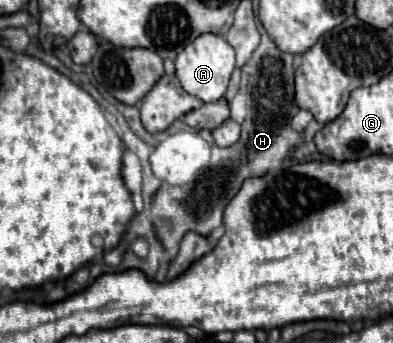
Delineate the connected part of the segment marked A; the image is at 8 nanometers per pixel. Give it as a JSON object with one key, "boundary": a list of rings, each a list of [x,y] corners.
{"boundary":[[[204,33],[198,35],[188,47],[184,47],[184,51],[176,57],[176,77],[180,79],[182,87],[190,93],[196,95],[198,99],[202,99],[204,103],[214,103],[218,99],[224,97],[230,75],[236,67],[236,59],[234,59],[234,49],[232,45],[228,45],[220,35],[216,33]]]}

